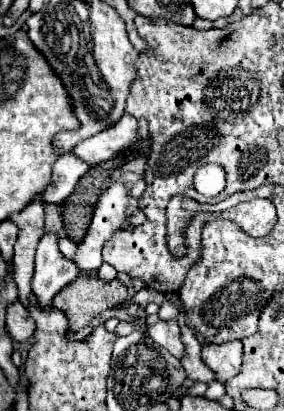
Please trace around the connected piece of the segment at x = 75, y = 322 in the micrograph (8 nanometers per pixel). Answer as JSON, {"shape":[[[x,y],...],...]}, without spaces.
{"shape":[[[80,274],[54,296],[54,308],[64,312],[72,332],[84,328],[100,312],[126,302],[126,286],[120,280],[104,282],[96,274]]]}

